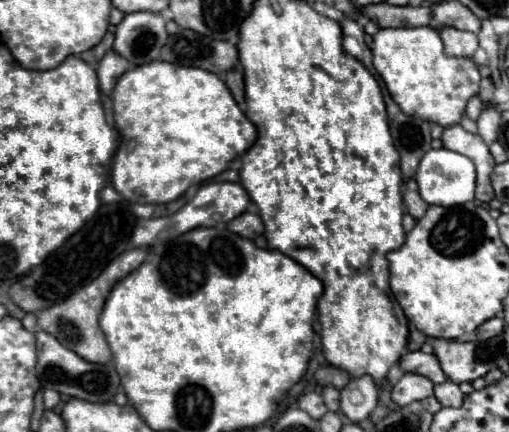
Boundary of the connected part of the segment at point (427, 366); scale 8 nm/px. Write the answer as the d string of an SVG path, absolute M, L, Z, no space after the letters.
M407 352L403 358L401 358L401 368L405 372L415 372L415 374L421 374L421 376L427 376L431 378L435 384L441 384L445 380L449 380L443 372L443 368L439 366L439 360L435 354L425 354L425 352Z

